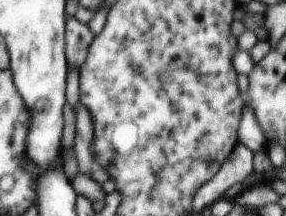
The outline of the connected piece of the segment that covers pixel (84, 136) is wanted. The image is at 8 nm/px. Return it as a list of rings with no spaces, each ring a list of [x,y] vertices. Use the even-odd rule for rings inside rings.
[[[77,101],[74,110],[75,131],[73,139],[73,155],[75,156],[78,171],[89,177],[91,175],[91,165],[93,165],[93,155],[91,155],[91,143],[93,143],[93,121],[85,105]]]

